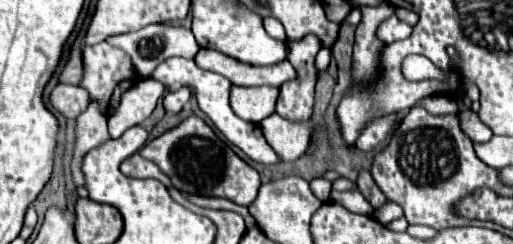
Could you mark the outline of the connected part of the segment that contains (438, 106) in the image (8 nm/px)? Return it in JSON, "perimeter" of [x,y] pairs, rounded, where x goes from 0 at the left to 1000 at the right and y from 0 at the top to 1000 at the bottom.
{"perimeter":[[[842,389],[842,398],[830,398],[830,406],[823,406],[819,422],[815,422],[819,439],[827,439],[827,447],[834,447],[838,463],[846,463],[846,471],[865,471],[865,463],[889,463],[893,455],[893,439],[889,439],[889,414],[881,414],[881,406],[873,406],[873,398],[850,398],[850,389]]]}

